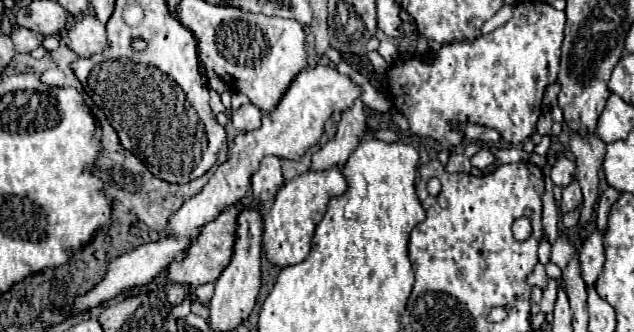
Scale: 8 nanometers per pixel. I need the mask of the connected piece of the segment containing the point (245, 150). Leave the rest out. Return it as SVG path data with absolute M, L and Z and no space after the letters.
M318 62L312 70L304 68L292 80L288 90L280 98L278 106L272 112L266 112L262 116L262 126L258 130L252 130L252 132L246 132L246 134L240 134L234 138L232 156L222 166L218 166L218 170L214 172L210 182L202 188L202 192L196 194L194 198L190 198L188 202L184 202L184 206L170 218L168 236L160 242L150 242L150 244L138 246L136 250L112 260L108 266L106 278L94 290L80 296L74 302L76 310L72 310L72 312L84 312L84 310L98 308L100 304L104 304L132 288L150 284L160 274L160 270L166 268L172 260L184 258L184 250L190 246L190 240L196 238L200 226L204 226L206 222L216 218L226 206L232 206L244 198L248 184L250 184L250 176L254 170L258 170L258 164L264 156L274 154L278 158L298 160L310 146L314 146L320 140L320 136L324 132L324 122L334 112L344 112L344 110L352 108L354 100L358 100L360 96L362 96L362 88L350 76L340 74L332 62L326 62L326 64Z

